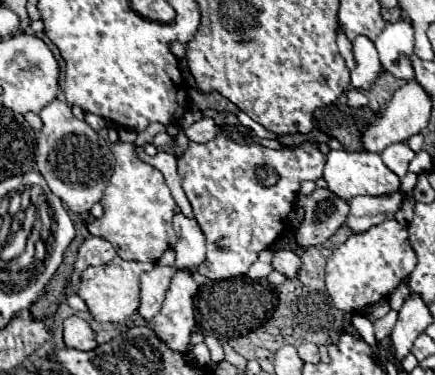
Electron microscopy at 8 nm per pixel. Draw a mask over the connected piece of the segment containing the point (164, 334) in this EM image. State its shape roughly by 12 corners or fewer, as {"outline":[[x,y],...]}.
{"outline":[[175,269],[159,313],[157,339],[171,351],[191,349],[197,283]]}

